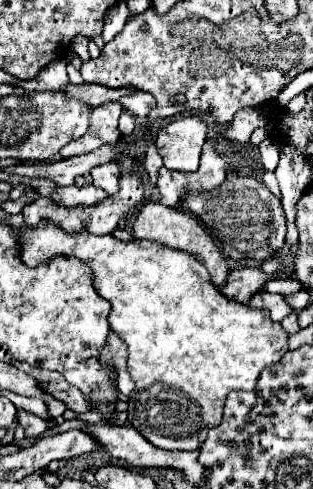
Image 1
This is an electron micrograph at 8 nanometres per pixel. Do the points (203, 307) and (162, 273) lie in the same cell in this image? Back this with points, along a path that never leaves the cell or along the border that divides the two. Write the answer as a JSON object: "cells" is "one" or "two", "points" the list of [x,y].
{"cells":"one","points":[[184,292]]}

